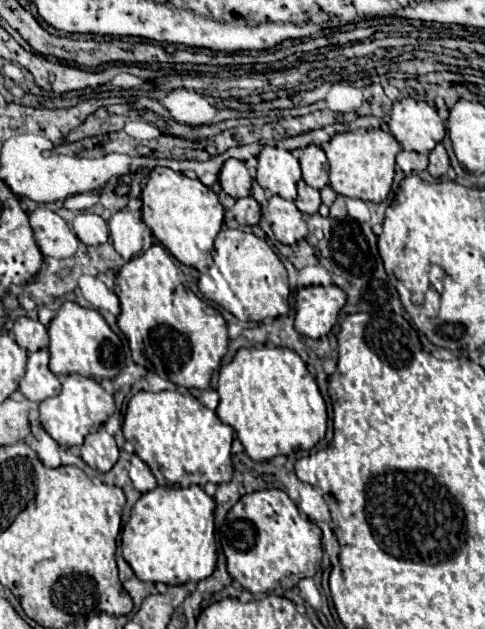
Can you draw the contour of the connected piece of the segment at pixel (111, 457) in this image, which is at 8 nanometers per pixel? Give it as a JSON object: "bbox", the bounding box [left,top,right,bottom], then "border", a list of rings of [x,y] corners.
{"bbox":[82,427,118,473],"border":[[[104,427],[90,433],[82,445],[82,459],[86,465],[96,469],[98,473],[108,473],[118,461],[118,447],[110,433]]]}

